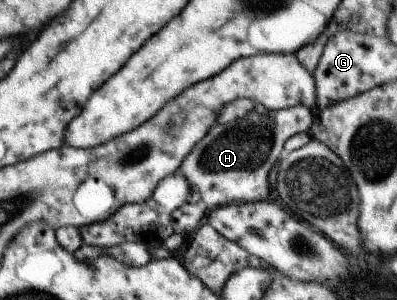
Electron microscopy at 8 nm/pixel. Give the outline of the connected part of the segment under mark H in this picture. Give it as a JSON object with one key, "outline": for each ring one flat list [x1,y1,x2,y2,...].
{"outline":[[298,105,280,111,267,110,263,116,252,111,248,116,234,122,219,123,210,129,205,138,185,158,178,173,182,173,189,180,194,194,206,203,210,212,234,203,270,200,270,178,268,178,270,170,276,166,276,160,280,158,290,138,298,133,308,133,315,119,316,114,310,107]]}

